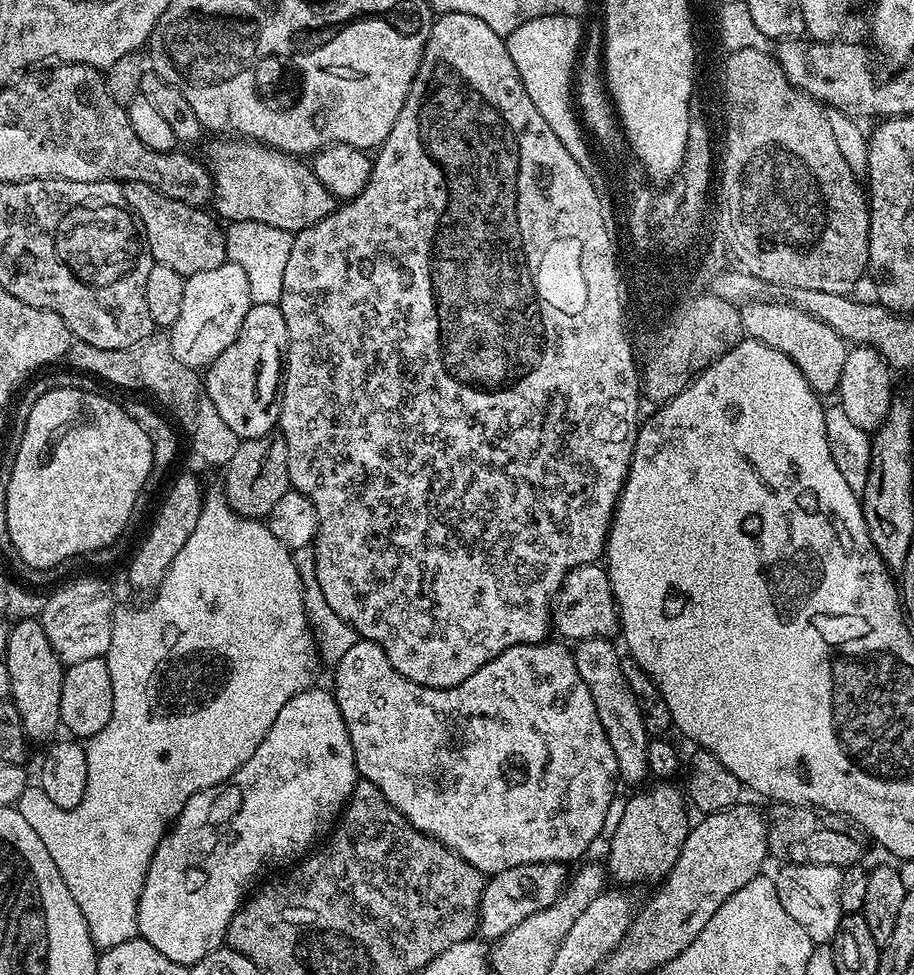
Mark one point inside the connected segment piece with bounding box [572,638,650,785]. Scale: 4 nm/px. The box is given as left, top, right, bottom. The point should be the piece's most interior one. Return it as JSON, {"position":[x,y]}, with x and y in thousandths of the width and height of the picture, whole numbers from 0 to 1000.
{"position":[653,677]}

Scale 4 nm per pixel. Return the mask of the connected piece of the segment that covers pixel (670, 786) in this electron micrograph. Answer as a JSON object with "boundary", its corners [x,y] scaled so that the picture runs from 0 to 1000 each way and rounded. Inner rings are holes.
{"boundary":[[[718,802],[714,805],[714,808],[700,810],[706,812],[697,816],[686,817],[676,851],[664,863],[663,894],[668,902],[671,898],[678,906],[675,908],[705,907],[708,903],[725,904],[737,884],[742,884],[746,864],[751,864],[753,858],[755,840],[749,813],[745,809],[743,812],[735,802]]]}

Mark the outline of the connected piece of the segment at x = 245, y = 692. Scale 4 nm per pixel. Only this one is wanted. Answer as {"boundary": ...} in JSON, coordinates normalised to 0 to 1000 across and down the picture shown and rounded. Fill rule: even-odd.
{"boundary":[[[229,508],[221,519],[221,527],[217,531],[217,539],[212,539],[212,548],[204,552],[204,560],[195,564],[190,576],[179,588],[179,595],[170,604],[163,624],[153,624],[150,628],[128,627],[123,634],[123,649],[118,664],[118,686],[120,699],[125,708],[125,728],[120,732],[120,741],[94,763],[94,814],[90,814],[90,823],[80,829],[59,827],[55,818],[48,816],[43,806],[30,809],[20,822],[24,839],[37,847],[42,859],[55,872],[55,880],[59,880],[59,888],[63,888],[63,896],[68,896],[68,905],[72,905],[72,913],[85,925],[85,933],[90,933],[90,942],[94,942],[94,950],[98,954],[98,962],[106,973],[113,974],[129,970],[132,966],[150,963],[149,943],[151,942],[151,925],[155,917],[155,909],[160,901],[160,892],[166,883],[168,872],[177,864],[185,849],[197,838],[197,832],[213,812],[225,810],[230,806],[249,800],[282,769],[287,757],[300,745],[300,736],[304,736],[304,728],[317,720],[326,711],[335,709],[347,701],[346,688],[352,685],[350,670],[346,667],[346,655],[341,652],[341,644],[337,641],[337,631],[333,621],[333,602],[330,593],[326,593],[326,581],[322,581],[319,566],[300,548],[295,548],[292,536],[282,533],[270,533],[268,529],[259,529],[258,524],[249,518],[244,508]]]}

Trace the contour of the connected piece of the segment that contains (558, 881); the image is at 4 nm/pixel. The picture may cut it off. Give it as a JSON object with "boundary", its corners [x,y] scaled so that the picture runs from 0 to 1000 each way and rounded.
{"boundary":[[[584,884],[575,888],[558,888],[558,892],[535,897],[530,916],[525,922],[525,946],[523,956],[531,965],[542,966],[562,954],[580,937],[595,933],[617,918],[619,908],[624,903],[620,889],[611,884]]]}

